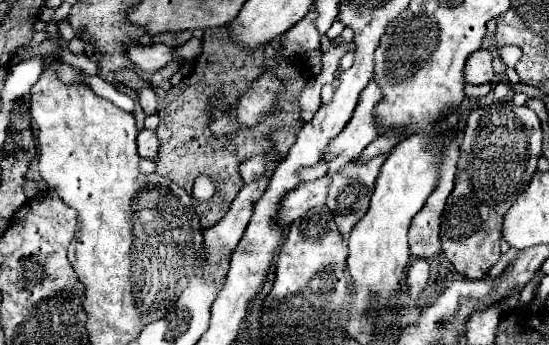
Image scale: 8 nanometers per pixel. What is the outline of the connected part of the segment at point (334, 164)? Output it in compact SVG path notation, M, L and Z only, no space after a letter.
M371 80L367 88L361 92L359 104L353 112L353 118L345 126L345 130L329 144L327 154L323 156L329 162L329 176L339 172L343 164L355 160L363 148L379 136L379 124L375 118L375 106L381 100L381 88Z

